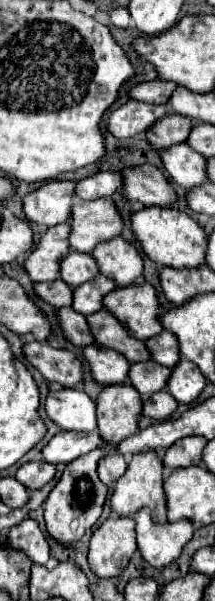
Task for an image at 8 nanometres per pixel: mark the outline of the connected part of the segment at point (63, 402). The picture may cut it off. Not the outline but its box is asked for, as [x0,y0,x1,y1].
[46,389,96,431]

